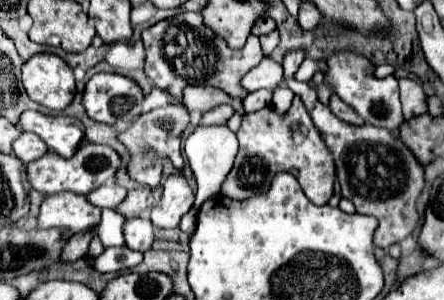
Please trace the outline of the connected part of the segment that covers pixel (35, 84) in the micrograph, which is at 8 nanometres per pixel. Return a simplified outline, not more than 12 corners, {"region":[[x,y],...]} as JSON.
{"region":[[56,54],[22,66],[28,96],[64,110],[76,94],[72,68]]}

